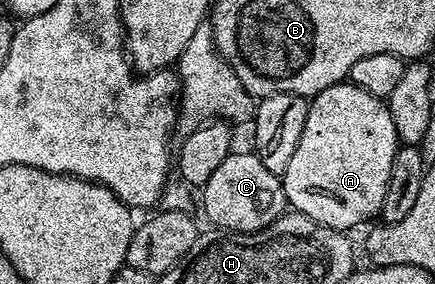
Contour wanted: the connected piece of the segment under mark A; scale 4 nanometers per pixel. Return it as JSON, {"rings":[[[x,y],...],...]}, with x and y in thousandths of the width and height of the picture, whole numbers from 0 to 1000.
{"rings":[[[807,285],[740,313],[715,338],[694,482],[685,482],[676,553],[667,553],[667,581],[657,581],[648,620],[660,725],[770,813],[798,817],[800,799],[818,799],[844,771],[862,775],[878,736],[913,521],[906,412],[897,412],[885,352],[841,327],[841,313]]]}

